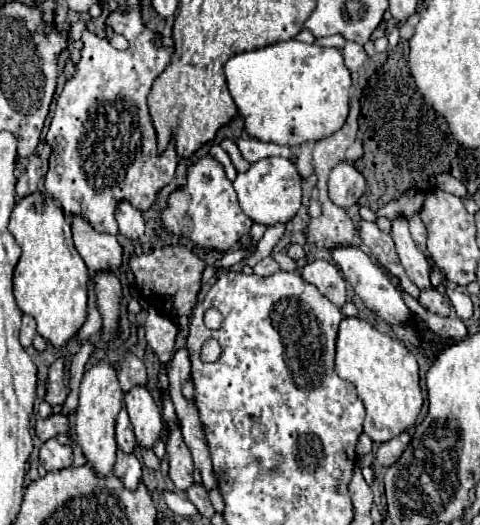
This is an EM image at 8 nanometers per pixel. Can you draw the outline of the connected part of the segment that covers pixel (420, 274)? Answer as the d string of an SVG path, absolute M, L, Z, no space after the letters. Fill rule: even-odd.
M398 215L392 219L392 239L396 243L396 253L400 257L400 263L406 269L406 275L420 287L430 287L430 267L426 261L426 255L416 247L410 229L408 219L404 215Z

